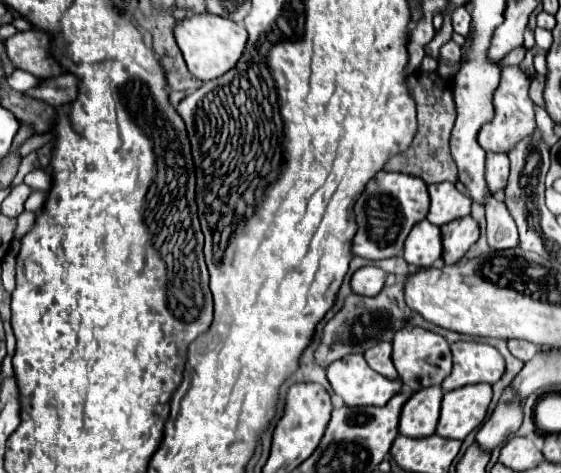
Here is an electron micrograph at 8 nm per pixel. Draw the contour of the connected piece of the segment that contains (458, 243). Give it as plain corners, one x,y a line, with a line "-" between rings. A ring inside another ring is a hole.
468,215
444,223
442,231
442,259
446,265
452,265
464,257
464,253
476,243
478,239
478,223

